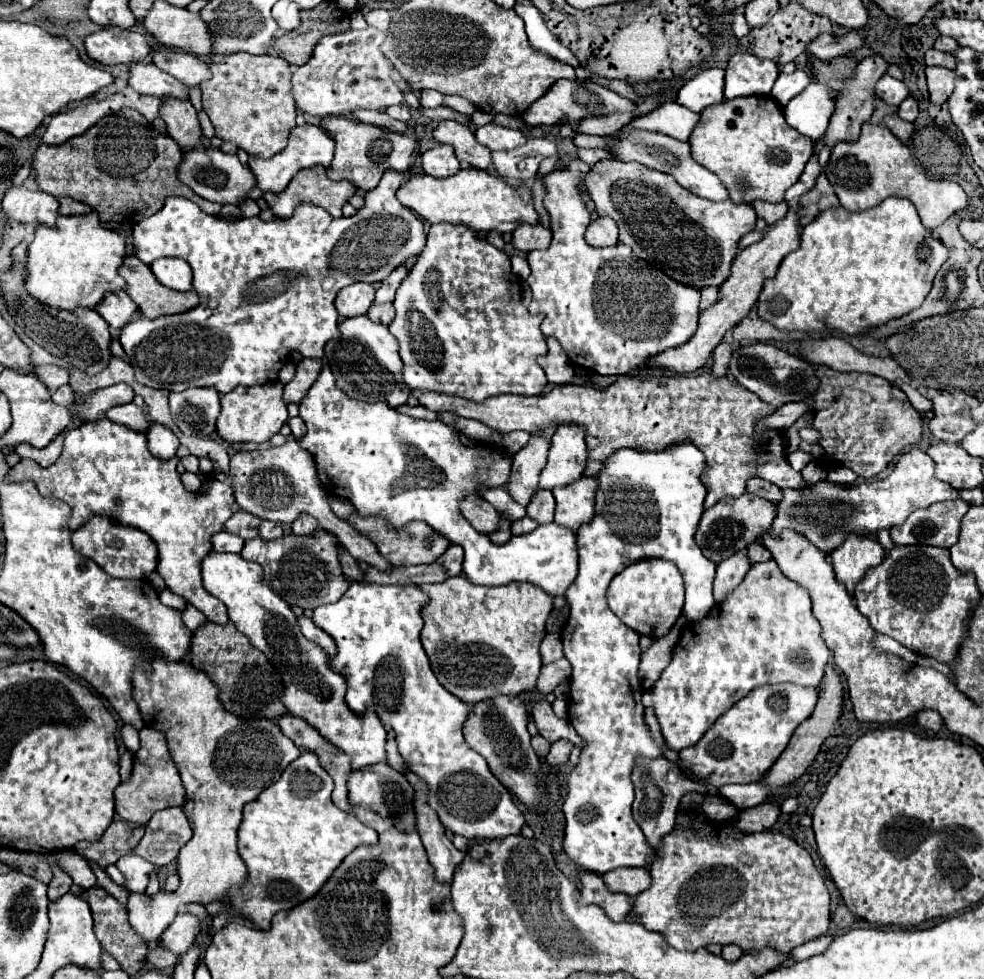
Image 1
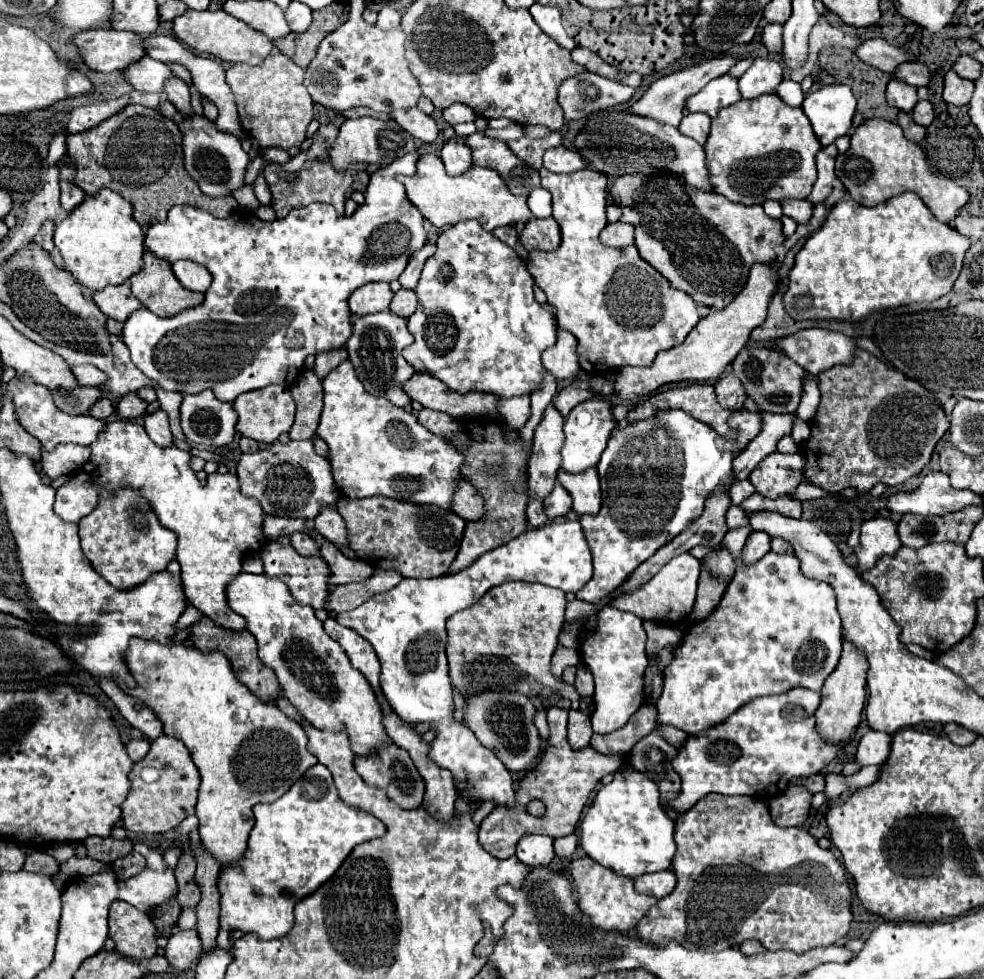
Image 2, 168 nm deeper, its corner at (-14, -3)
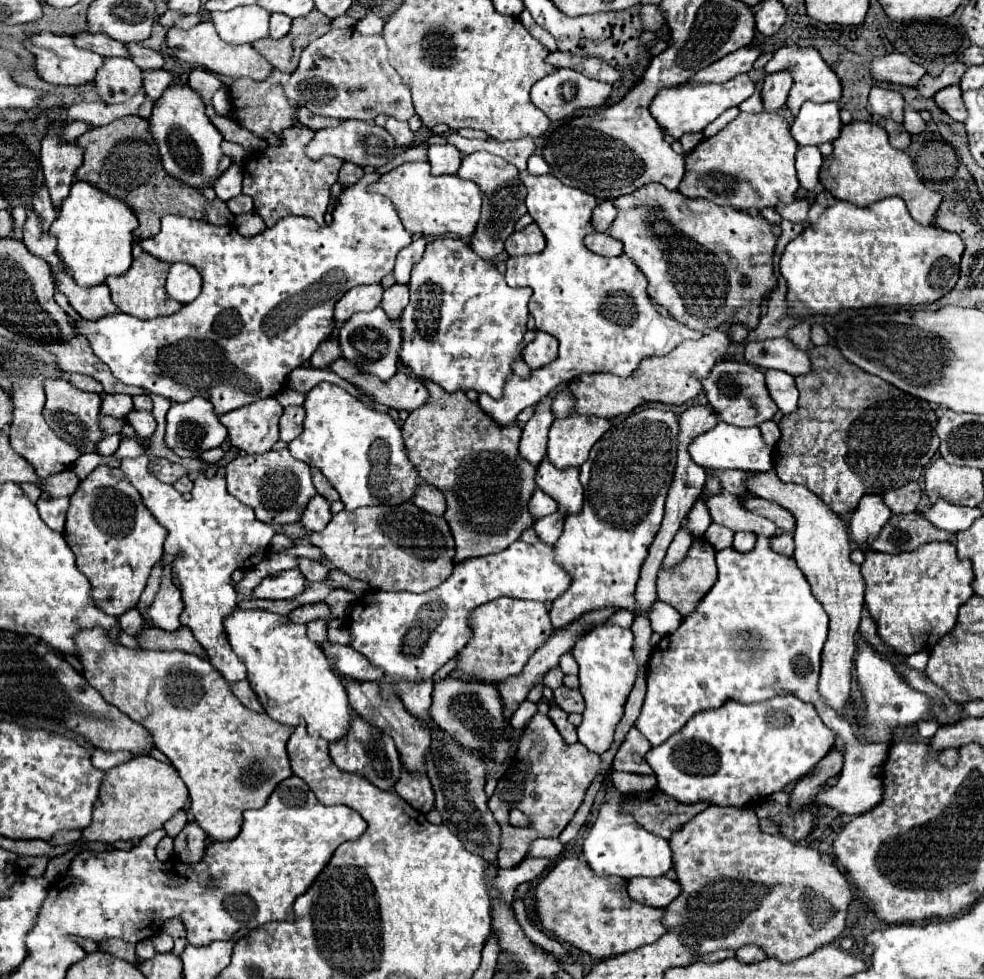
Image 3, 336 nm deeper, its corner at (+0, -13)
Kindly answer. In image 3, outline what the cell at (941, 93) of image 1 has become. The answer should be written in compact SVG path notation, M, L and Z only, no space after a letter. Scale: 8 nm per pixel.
M947 86L947 88L943 88L941 92L937 92L933 98L935 98L937 106L939 106L943 112L947 112L953 120L965 122L967 110L965 110L965 104L963 104L963 100L961 100L961 88L959 88L959 86Z

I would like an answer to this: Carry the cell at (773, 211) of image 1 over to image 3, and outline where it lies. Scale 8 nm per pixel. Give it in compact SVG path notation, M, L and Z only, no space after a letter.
M795 200L795 202L791 202L791 204L779 204L779 206L777 206L777 212L779 212L783 218L791 220L791 222L801 222L801 224L805 224L805 222L807 222L807 212L809 212L809 208L811 208L811 202L809 202L809 200Z

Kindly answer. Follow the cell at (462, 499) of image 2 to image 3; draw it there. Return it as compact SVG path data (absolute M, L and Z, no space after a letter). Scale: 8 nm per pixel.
M419 484L419 488L415 490L411 500L415 502L415 506L419 506L421 510L435 514L435 516L443 516L445 508L447 508L441 490L435 486L429 486L429 484Z

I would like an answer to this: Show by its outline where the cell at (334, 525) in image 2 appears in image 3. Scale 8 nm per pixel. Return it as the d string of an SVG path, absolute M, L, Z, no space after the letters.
M313 496L313 500L309 500L305 512L303 512L303 518L301 518L301 524L309 530L323 530L329 520L331 520L331 502L325 500L323 496Z

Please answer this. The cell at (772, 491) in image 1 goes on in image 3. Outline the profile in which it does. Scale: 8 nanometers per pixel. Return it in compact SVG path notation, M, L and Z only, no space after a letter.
M711 470L711 474L717 474L717 478L721 478L721 486L723 490L729 490L733 494L743 494L745 490L745 478L747 472L743 470Z

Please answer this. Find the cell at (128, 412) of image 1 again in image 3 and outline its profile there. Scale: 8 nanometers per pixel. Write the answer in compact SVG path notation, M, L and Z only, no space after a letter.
M107 394L101 402L101 414L113 418L125 418L133 410L133 400L129 394Z

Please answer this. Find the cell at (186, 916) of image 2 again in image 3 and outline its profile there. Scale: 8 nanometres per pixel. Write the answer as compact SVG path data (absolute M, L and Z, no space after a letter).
M161 932L159 936L155 936L151 942L153 942L155 950L157 950L157 952L161 952L161 954L165 954L165 952L171 952L171 950L173 950L173 938L171 938L169 934L165 934L165 932Z

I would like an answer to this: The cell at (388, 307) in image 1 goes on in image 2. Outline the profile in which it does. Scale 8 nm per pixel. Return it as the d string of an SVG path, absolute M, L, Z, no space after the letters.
M401 288L393 300L391 300L391 312L395 312L397 316L403 316L403 318L409 318L417 308L417 296L413 290L405 290Z

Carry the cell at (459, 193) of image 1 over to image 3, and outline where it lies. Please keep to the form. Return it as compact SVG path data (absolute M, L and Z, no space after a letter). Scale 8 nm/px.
M405 162L391 172L383 174L379 182L367 186L369 192L377 192L393 202L405 230L409 234L423 236L443 236L455 234L459 238L469 238L481 214L481 192L473 182L461 180L459 176L433 176L429 172L429 162Z

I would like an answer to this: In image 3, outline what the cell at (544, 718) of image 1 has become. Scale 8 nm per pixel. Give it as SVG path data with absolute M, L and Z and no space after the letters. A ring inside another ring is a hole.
M537 712L529 720L515 752L515 774L505 772L497 782L493 796L489 798L489 808L497 824L501 826L501 850L497 852L499 868L517 866L523 860L525 850L529 850L527 846L535 838L555 838L563 832L563 828L573 820L571 814L583 802L589 784L597 776L599 764L599 756L587 752L579 742L565 744L565 740L545 714ZM513 808L521 810L529 818L527 828L511 826L509 810Z

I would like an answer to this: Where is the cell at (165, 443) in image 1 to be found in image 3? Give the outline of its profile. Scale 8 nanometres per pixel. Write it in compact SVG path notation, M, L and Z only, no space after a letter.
M131 410L129 416L127 416L127 422L135 428L137 432L137 438L139 440L145 440L153 434L155 430L155 418L151 412L141 412L141 410Z

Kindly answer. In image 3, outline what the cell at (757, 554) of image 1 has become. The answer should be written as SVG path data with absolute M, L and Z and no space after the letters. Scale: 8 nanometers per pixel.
M787 532L779 534L777 538L773 538L773 540L771 540L771 544L773 544L773 550L775 550L775 552L785 554L785 556L791 556L791 554L793 554L793 550L795 550L793 536L791 536L791 534L787 534Z

